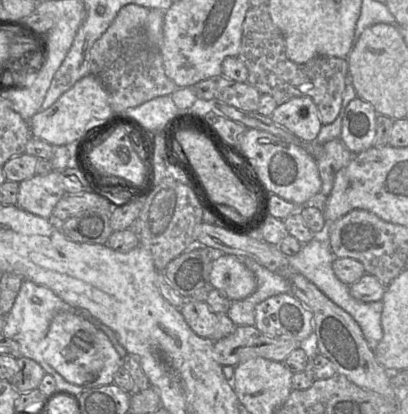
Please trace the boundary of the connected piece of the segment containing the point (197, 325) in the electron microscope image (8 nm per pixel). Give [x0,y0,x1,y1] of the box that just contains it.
[180,300,237,342]

